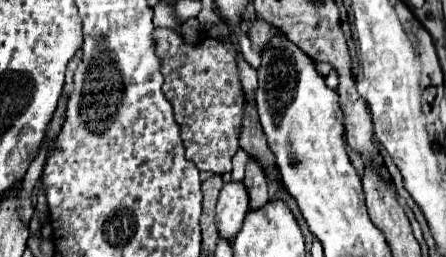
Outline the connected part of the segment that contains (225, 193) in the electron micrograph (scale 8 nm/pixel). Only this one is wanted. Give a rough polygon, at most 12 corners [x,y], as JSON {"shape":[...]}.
{"shape":[[226,183],[216,205],[222,239],[234,241],[248,213],[242,183]]}

